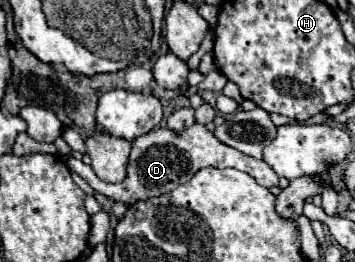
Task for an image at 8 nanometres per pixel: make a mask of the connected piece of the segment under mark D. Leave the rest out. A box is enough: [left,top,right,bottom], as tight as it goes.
[66,123,278,205]

